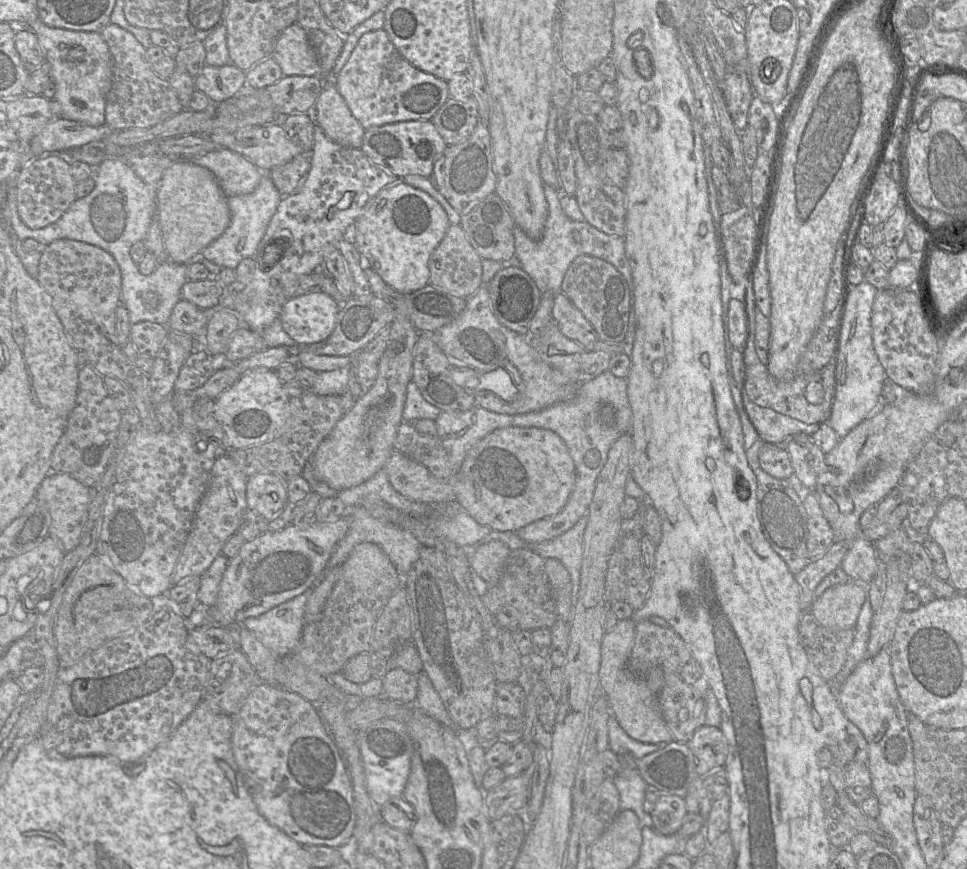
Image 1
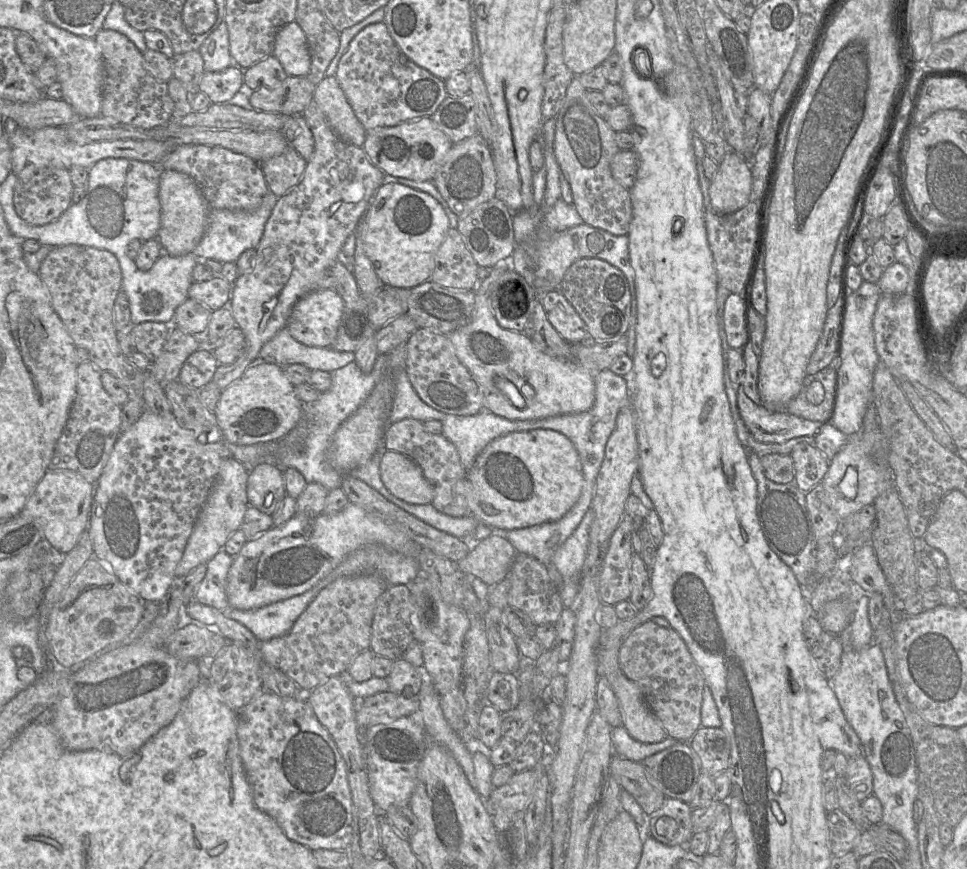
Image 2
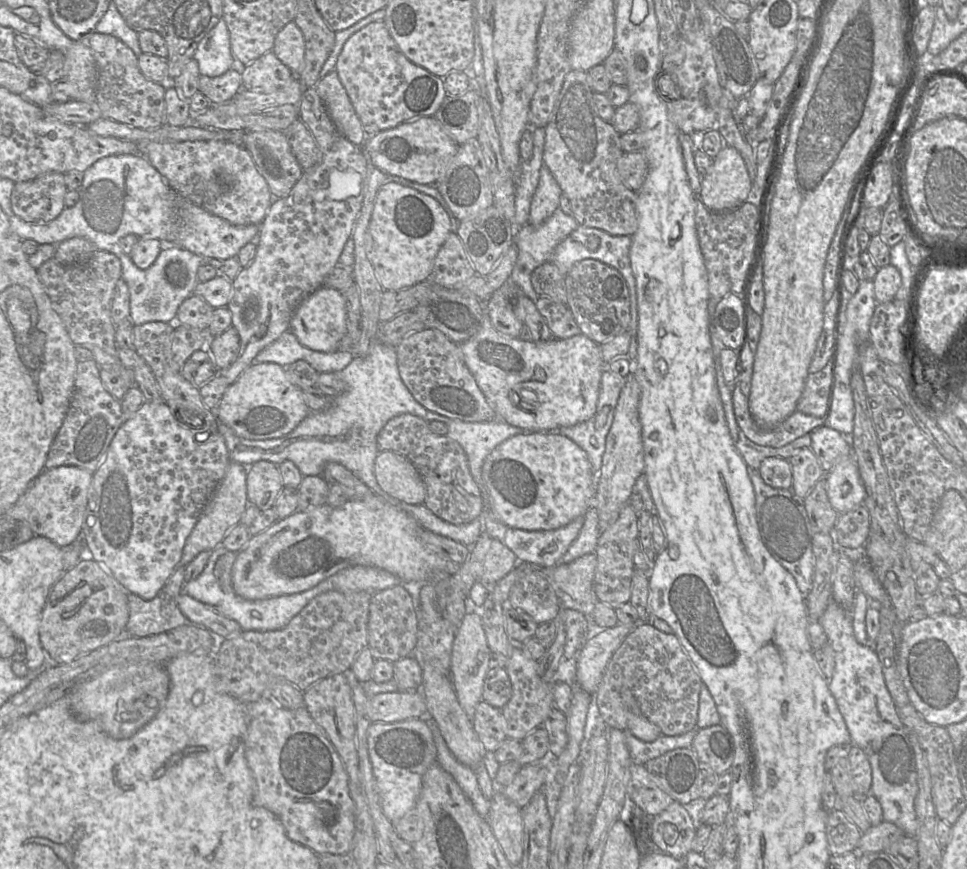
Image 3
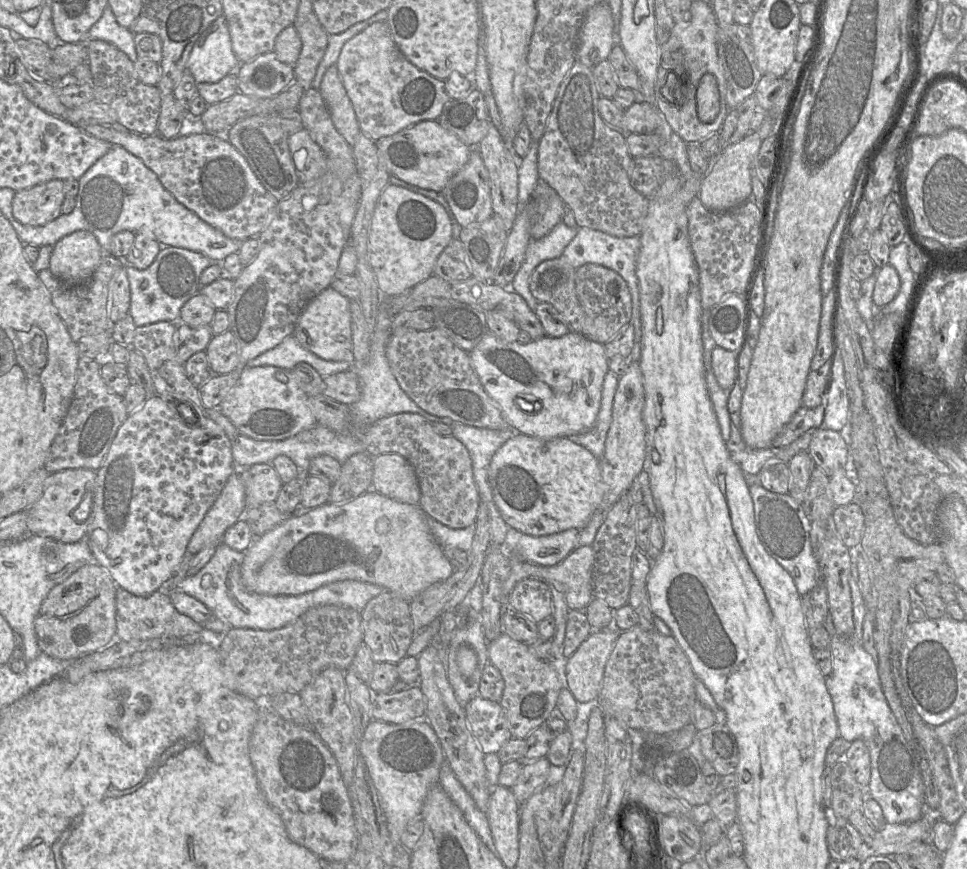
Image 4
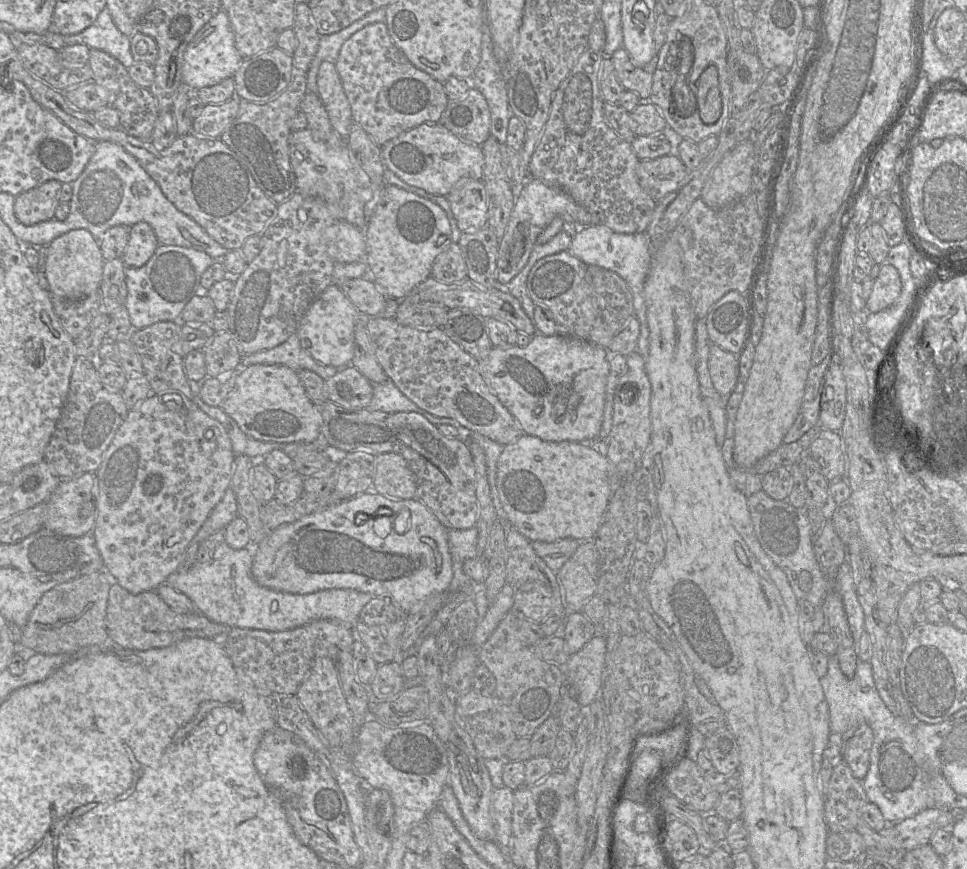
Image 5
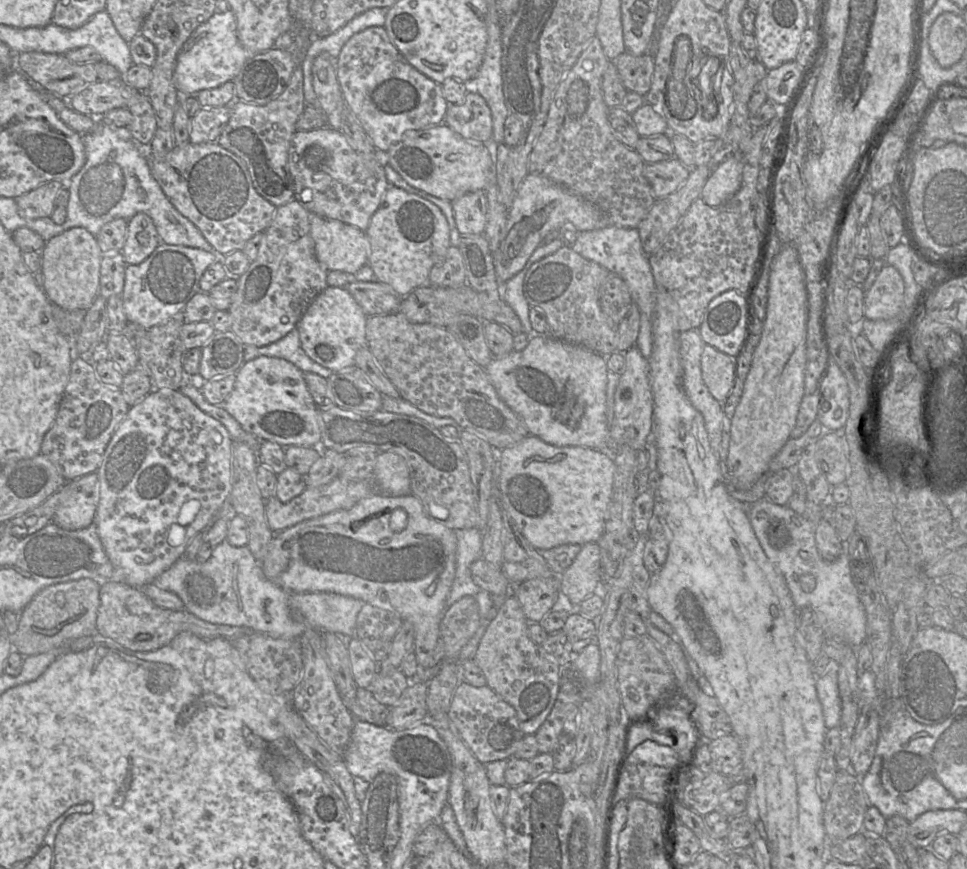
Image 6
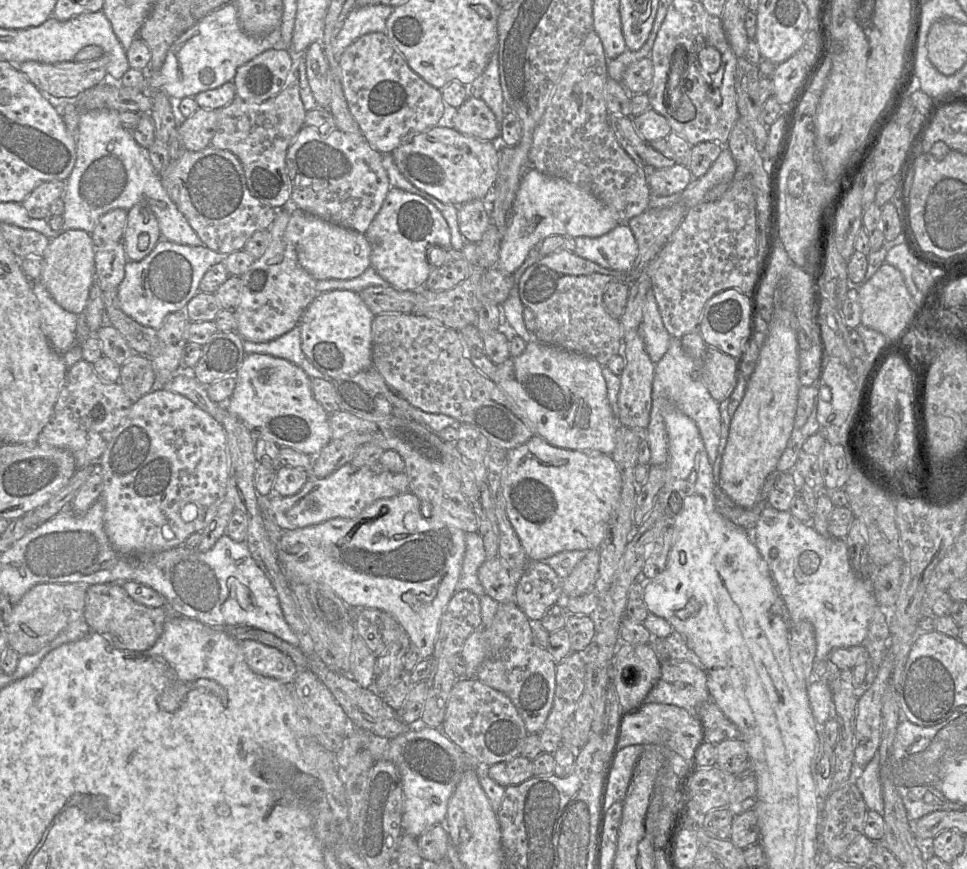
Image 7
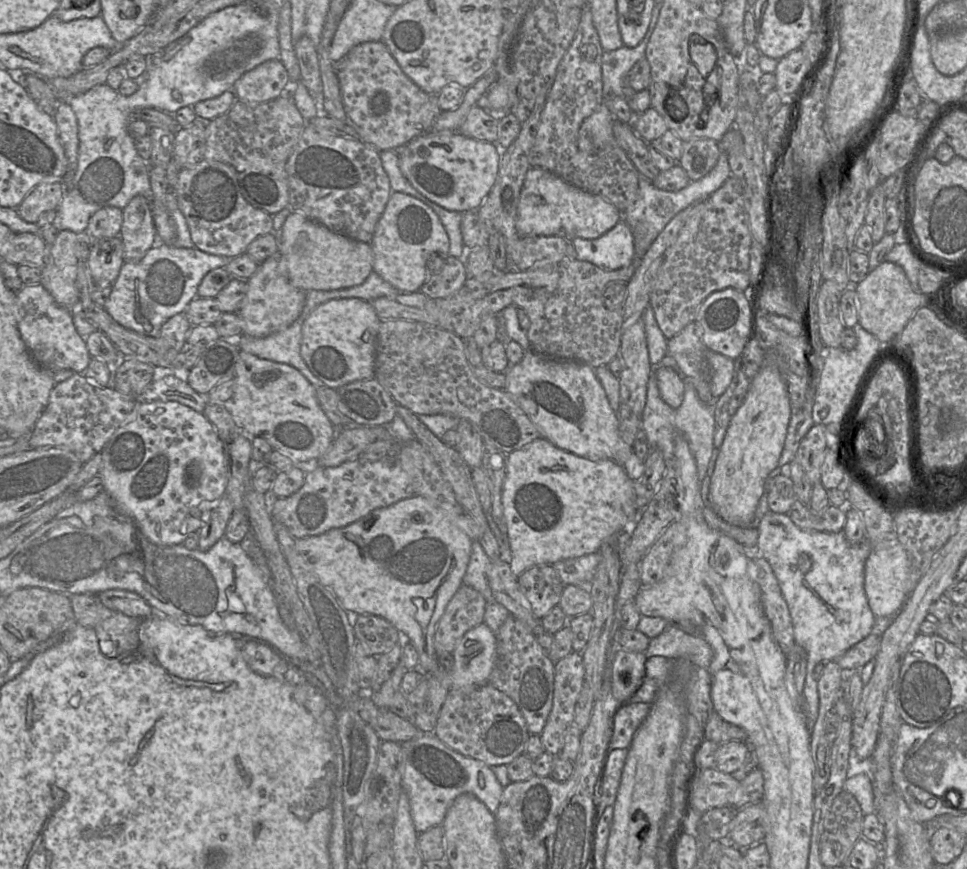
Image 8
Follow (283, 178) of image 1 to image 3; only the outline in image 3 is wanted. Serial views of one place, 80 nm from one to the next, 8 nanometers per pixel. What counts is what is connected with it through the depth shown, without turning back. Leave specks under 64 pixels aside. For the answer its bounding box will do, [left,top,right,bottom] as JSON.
[243,131,303,199]

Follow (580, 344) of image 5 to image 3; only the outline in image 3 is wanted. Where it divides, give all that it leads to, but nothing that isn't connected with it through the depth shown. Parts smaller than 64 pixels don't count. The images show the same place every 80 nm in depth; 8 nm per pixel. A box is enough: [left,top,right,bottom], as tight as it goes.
[460,312,606,432]

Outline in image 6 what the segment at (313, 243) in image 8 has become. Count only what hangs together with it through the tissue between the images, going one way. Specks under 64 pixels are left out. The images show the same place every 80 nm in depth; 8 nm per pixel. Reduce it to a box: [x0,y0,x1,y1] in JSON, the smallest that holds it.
[309,214,370,273]

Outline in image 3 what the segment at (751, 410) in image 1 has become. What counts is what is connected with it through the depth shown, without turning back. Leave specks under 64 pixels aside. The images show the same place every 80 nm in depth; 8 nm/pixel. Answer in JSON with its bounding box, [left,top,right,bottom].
[732,384,826,447]

